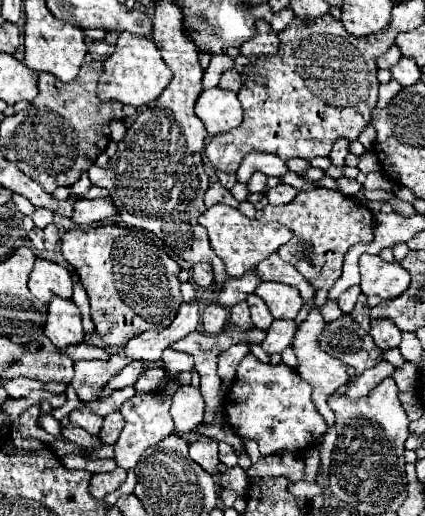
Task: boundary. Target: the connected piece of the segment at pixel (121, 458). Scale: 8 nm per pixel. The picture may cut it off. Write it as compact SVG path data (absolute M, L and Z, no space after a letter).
M135 394L135 398L127 400L121 406L121 414L125 418L125 428L119 436L119 440L113 444L115 448L115 462L119 468L123 470L133 470L135 464L139 462L141 454L151 446L161 442L165 436L169 436L173 432L173 418L169 414L169 406L171 406L171 398L167 400L157 400L155 394Z

